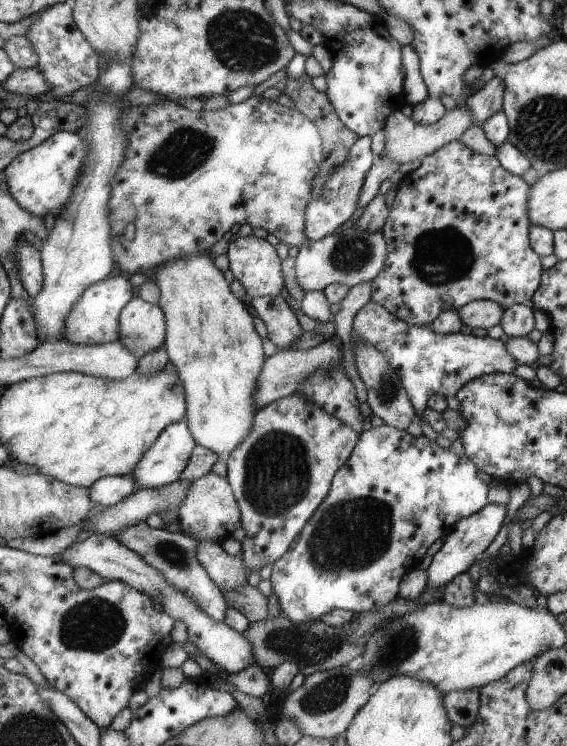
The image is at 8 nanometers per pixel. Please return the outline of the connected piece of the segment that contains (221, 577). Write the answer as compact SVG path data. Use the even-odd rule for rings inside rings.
M202 539L196 542L196 556L200 564L222 591L231 591L247 583L248 572L245 570L242 555L229 555L216 539Z

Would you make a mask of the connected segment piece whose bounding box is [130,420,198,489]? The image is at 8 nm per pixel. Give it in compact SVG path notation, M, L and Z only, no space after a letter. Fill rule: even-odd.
M187 422L172 423L156 439L138 467L131 472L138 489L155 489L174 483L198 444Z

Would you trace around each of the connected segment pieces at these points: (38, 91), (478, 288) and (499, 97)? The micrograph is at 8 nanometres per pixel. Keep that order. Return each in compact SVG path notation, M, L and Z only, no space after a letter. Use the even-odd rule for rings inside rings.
M40 65L27 69L19 68L3 85L10 92L30 98L42 98L42 95L51 87Z
M459 140L449 142L429 154L422 160L421 165L408 175L404 175L397 184L396 197L389 210L387 222L384 223L382 233L387 241L387 258L384 268L376 279L371 280L371 300L384 305L388 312L409 325L426 327L438 319L444 311L457 309L463 325L472 329L492 328L501 324L504 309L518 303L530 304L542 280L543 269L540 264L541 256L532 248L530 241L530 213L528 212L528 199L531 196L531 186L521 176L508 172L496 156L486 156L474 152Z
M495 75L479 91L470 94L466 100L471 109L472 125L480 125L487 121L495 112L503 108L505 84Z

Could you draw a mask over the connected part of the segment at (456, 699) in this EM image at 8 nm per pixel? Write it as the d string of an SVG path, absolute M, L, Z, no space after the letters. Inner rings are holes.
M480 690L450 691L444 694L444 706L452 724L459 724L464 728L471 727L479 718L481 704Z

